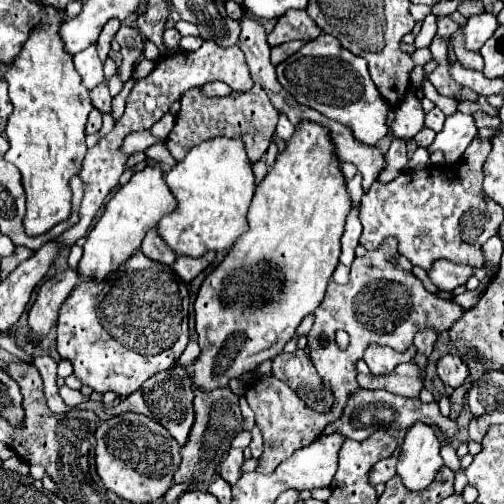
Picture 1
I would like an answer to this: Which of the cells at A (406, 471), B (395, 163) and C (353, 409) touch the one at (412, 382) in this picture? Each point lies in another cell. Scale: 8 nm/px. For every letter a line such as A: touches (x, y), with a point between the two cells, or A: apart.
A: apart
B: apart
C: touches (388, 392)

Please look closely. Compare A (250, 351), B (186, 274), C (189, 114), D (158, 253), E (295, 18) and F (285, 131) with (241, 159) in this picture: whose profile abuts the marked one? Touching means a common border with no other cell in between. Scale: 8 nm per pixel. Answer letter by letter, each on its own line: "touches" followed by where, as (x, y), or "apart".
A: touches (246, 220)
B: touches (189, 256)
C: touches (220, 136)
D: touches (165, 242)
E: apart
F: apart

